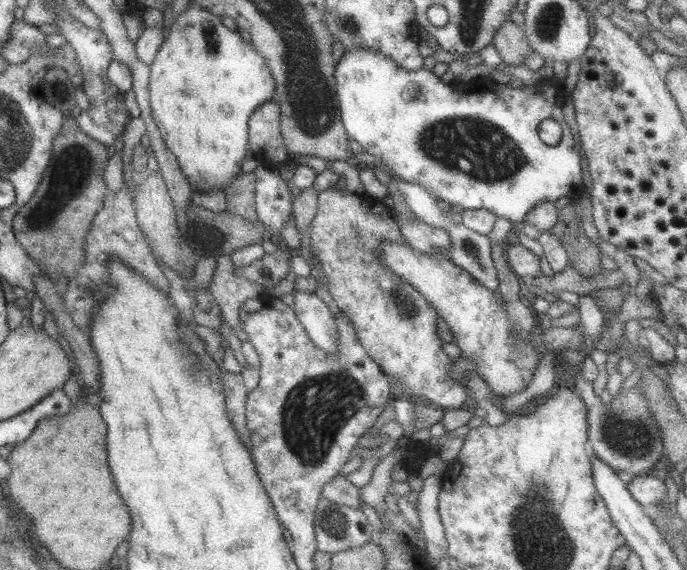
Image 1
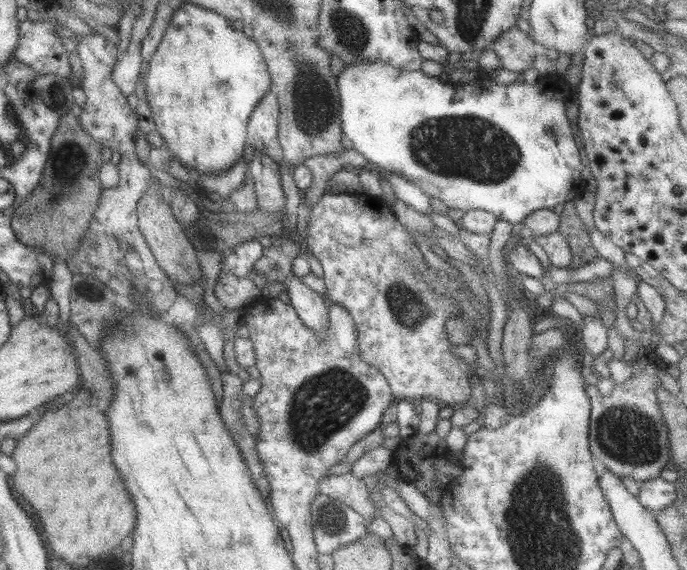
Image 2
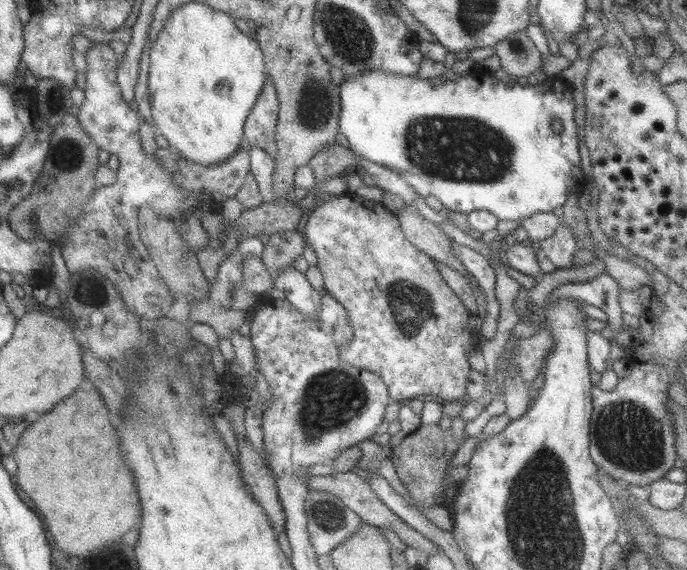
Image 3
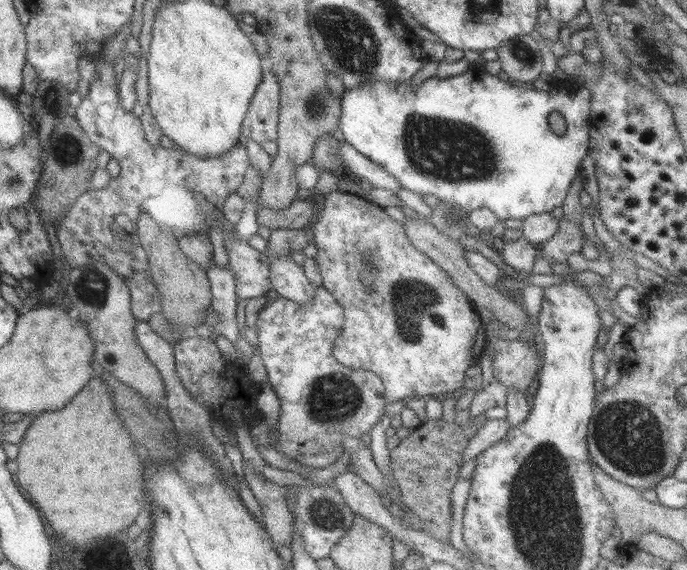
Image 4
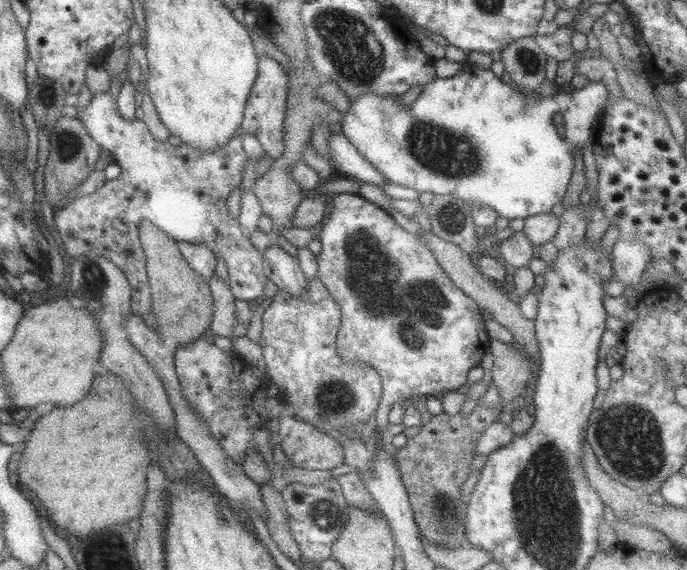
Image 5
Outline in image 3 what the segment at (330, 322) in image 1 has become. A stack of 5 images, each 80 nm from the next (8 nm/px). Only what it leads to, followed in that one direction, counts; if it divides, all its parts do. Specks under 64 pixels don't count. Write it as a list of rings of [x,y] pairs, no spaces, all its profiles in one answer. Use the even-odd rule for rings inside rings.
[[[290,265],[272,277],[273,287],[283,292],[285,300],[292,304],[305,318],[318,314],[321,295],[313,290],[305,275]]]

